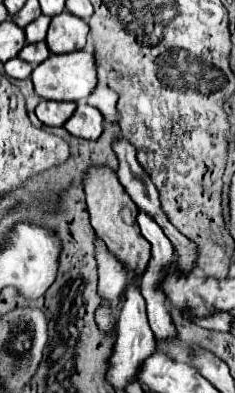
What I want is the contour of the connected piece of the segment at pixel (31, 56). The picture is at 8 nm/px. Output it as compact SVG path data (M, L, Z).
M40 41L40 43L34 43L34 45L26 45L18 53L18 57L24 59L24 61L28 61L30 65L40 65L44 59L50 57L50 49L48 49L48 45L44 41Z

